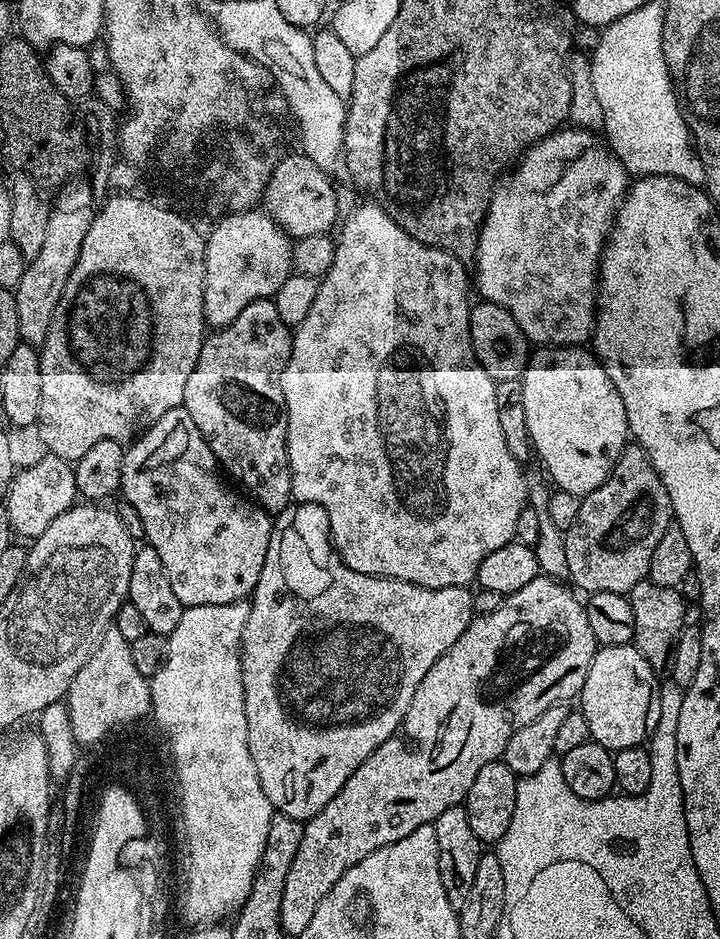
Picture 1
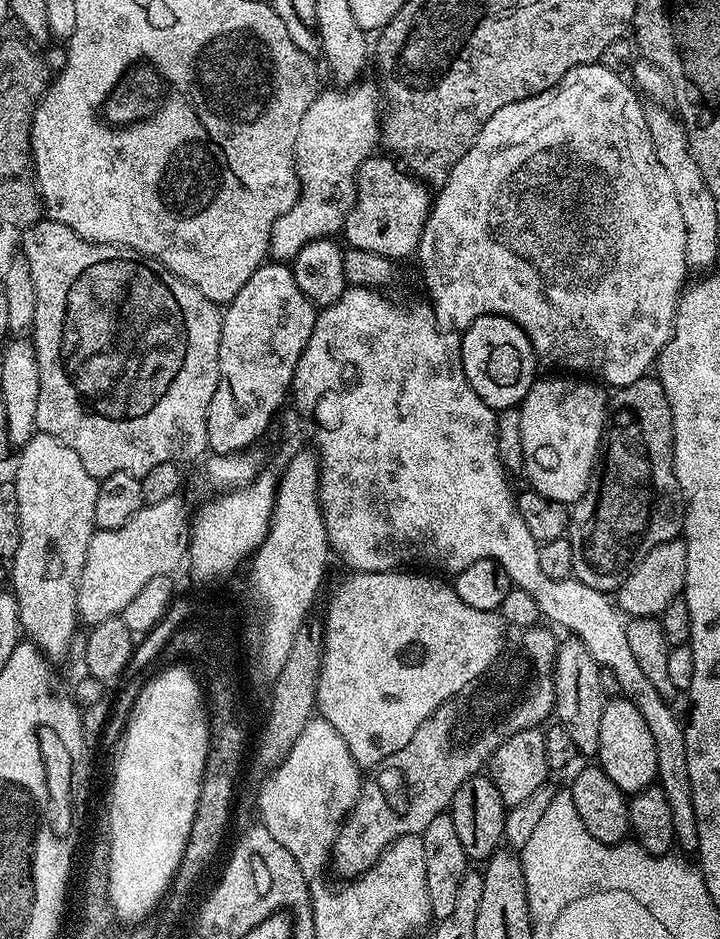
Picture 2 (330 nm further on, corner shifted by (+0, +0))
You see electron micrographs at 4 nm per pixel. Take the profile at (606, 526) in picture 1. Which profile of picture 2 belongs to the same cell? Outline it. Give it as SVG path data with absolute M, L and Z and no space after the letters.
M655 375L611 393L602 448L606 466L598 494L594 497L595 489L588 487L584 497L571 505L567 538L574 550L572 576L612 594L654 546L675 540L682 532L680 483L672 465L670 402Z

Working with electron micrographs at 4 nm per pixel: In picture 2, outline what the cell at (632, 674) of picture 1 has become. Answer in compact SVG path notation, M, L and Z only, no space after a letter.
M612 698L602 710L602 730L599 734L599 767L625 794L635 794L657 783L658 753L653 735L634 702L627 698Z

